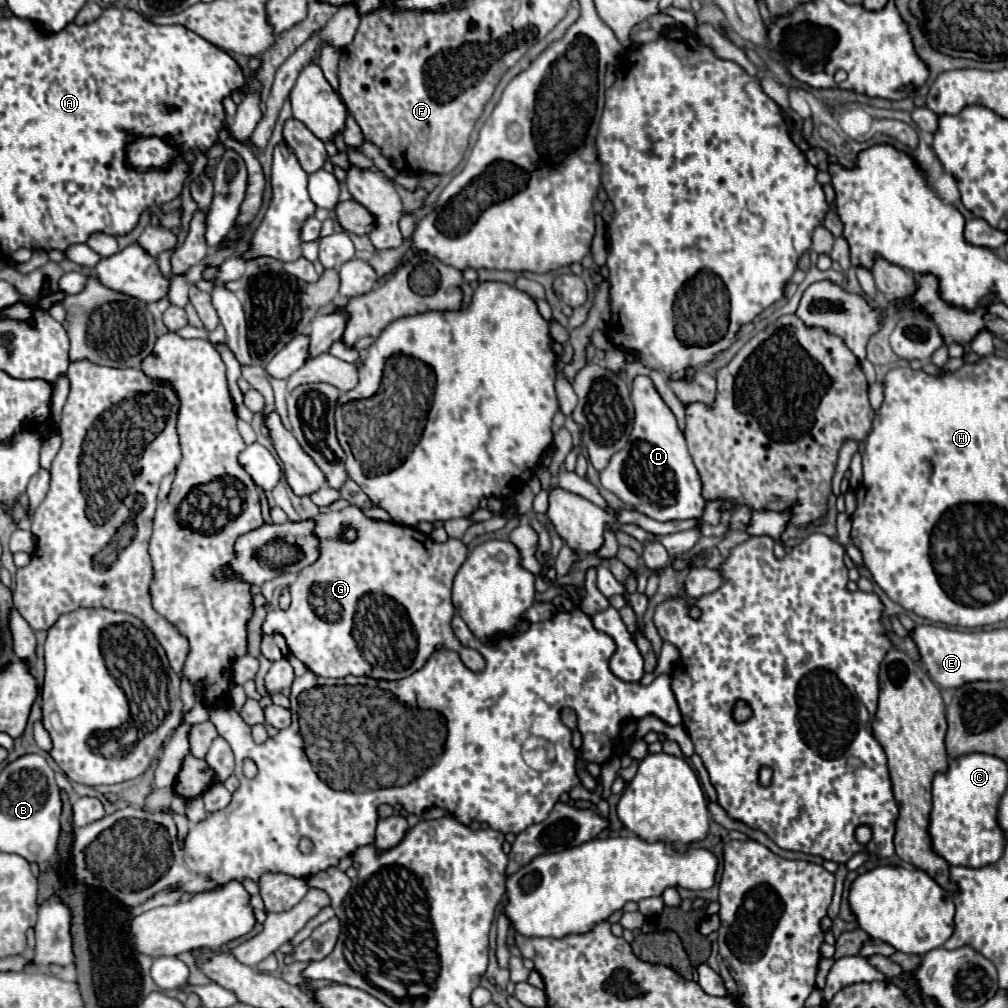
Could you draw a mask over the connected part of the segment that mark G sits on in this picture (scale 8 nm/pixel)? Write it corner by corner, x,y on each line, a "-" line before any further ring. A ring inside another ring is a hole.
345,506
337,510
337,524
329,528
329,536
319,536
317,550
319,558
311,566
303,568
297,580
289,586
289,610
271,610
263,624
265,634
281,632
291,654
311,672
325,678
345,678
351,674
371,676
377,680
399,680
417,672
439,646
458,653
464,651
463,663
474,672
483,670
485,660
481,654
463,647
451,630
451,618
455,614
451,604
451,586
467,556
467,548
461,540
449,538
447,542
437,544
429,534
415,528
371,520
359,508
-
349,526
357,532
355,540
347,540
343,536

